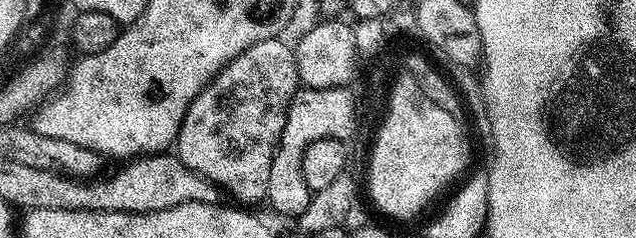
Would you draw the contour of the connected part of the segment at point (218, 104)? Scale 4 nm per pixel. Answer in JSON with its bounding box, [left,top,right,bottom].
[176,39,300,203]

